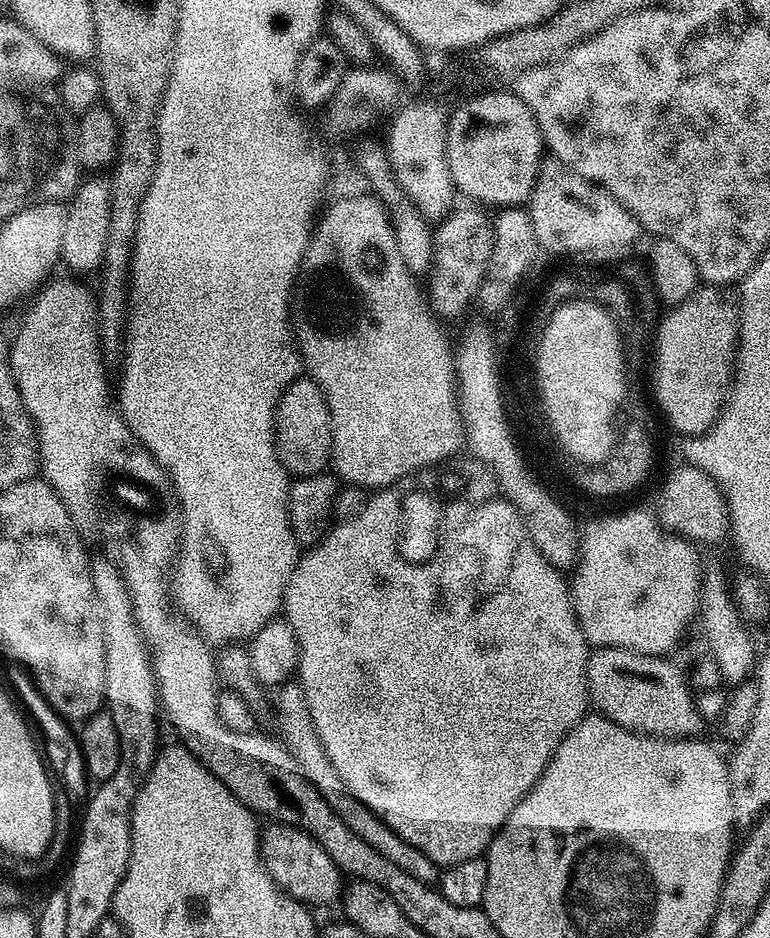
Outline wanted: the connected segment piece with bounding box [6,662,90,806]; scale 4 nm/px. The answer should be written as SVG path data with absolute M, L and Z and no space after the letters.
M15 662L9 663L9 665L6 674L15 690L13 693L18 698L20 696L23 702L21 705L26 712L28 710L32 714L42 732L44 738L44 744L42 740L42 752L51 773L55 777L57 775L62 782L60 784L61 789L67 794L71 804L74 806L78 806L80 802L82 804L89 797L90 787L88 788L88 784L90 785L90 780L85 770L85 760L81 753L77 733L74 730L72 732L70 730L71 725L46 702L27 668Z

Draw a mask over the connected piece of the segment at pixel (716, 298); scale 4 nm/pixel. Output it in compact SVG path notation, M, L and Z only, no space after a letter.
M700 286L686 298L686 302L669 307L654 329L656 335L656 400L668 419L668 424L681 437L701 436L720 416L724 398L736 363L738 343L738 308L727 296L727 291L716 286Z

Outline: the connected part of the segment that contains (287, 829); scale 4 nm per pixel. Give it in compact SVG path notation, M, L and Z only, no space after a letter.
M272 822L262 832L260 857L264 859L264 868L270 878L282 888L286 895L293 896L305 906L312 904L332 904L341 899L342 873L326 850L314 837L308 836L301 828L292 828L289 824Z

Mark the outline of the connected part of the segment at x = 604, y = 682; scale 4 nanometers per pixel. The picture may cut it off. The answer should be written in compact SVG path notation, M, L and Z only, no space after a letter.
M598 648L588 657L588 698L607 720L646 736L683 740L701 735L704 720L692 701L689 681L662 656L647 656L625 648Z

